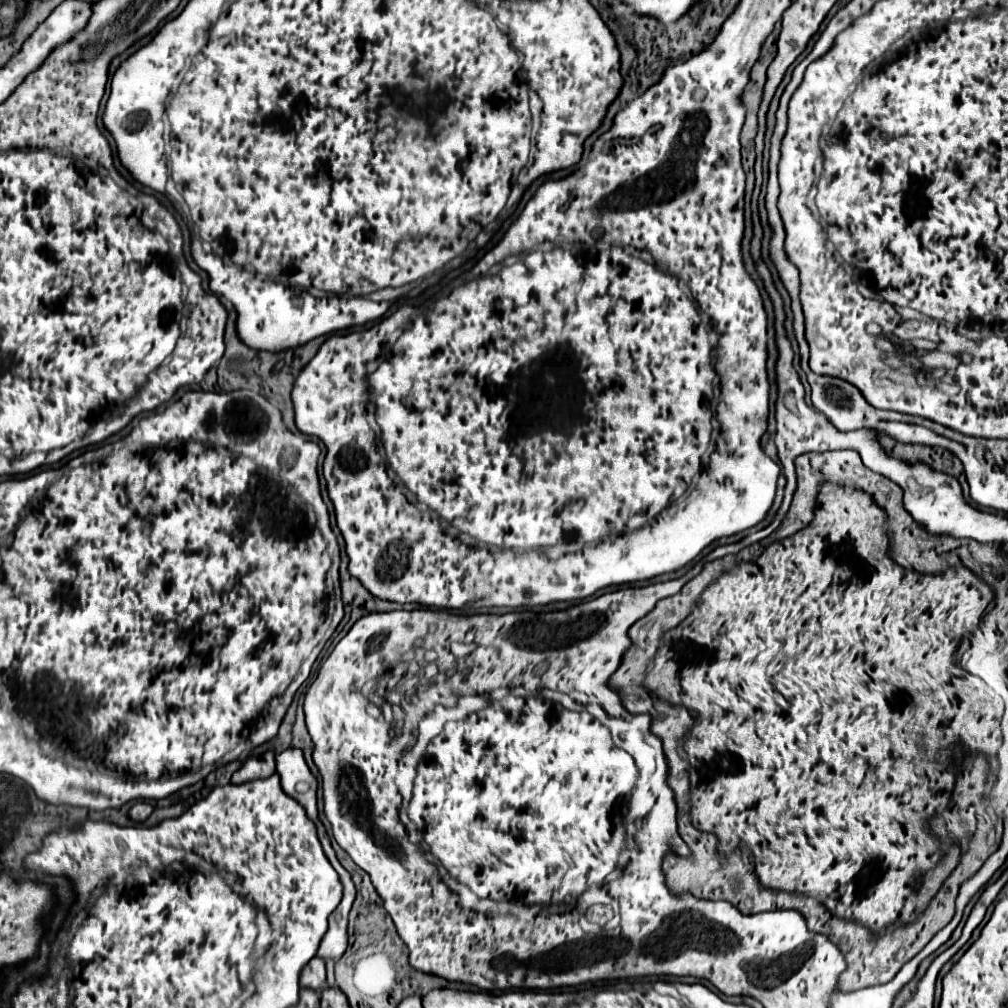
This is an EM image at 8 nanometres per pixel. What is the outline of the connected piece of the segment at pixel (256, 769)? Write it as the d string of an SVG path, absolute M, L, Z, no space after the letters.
M265 752L259 758L249 758L243 768L239 768L231 782L233 784L245 784L251 780L259 780L259 778L269 778L271 774L275 774L275 754L273 752Z

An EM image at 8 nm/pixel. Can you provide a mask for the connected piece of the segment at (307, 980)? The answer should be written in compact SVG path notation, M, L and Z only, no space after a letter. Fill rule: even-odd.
M311 958L309 964L305 966L305 970L301 972L301 978L299 978L301 986L303 988L313 988L313 990L319 990L325 986L325 962L323 958Z

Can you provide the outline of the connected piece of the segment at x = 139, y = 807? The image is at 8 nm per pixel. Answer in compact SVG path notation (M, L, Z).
M141 802L141 804L135 804L135 806L131 808L129 816L131 816L131 820L135 820L135 822L145 822L145 820L151 816L151 812L153 812L153 806Z

